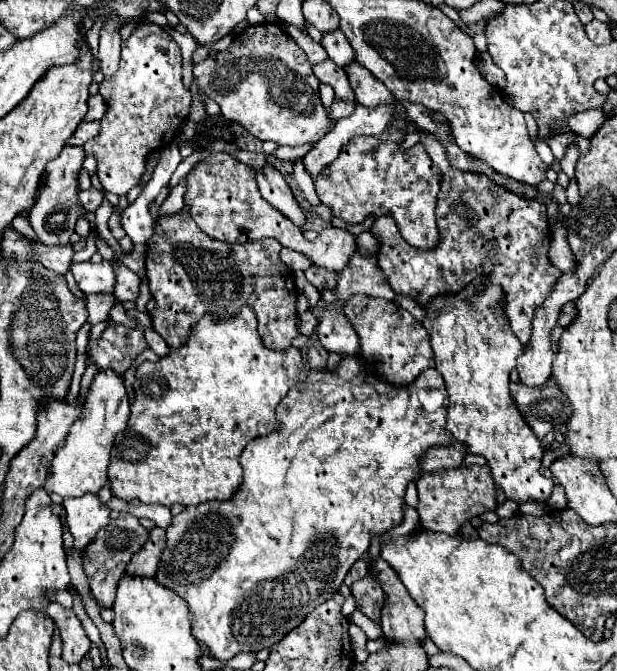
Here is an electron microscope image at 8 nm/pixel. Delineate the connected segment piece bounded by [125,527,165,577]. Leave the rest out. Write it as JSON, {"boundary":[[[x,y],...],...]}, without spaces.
{"boundary":[[[155,527],[151,531],[149,541],[145,543],[145,547],[133,555],[133,559],[127,565],[127,575],[129,577],[153,577],[157,571],[157,561],[161,555],[161,549],[165,547],[165,529]]]}

